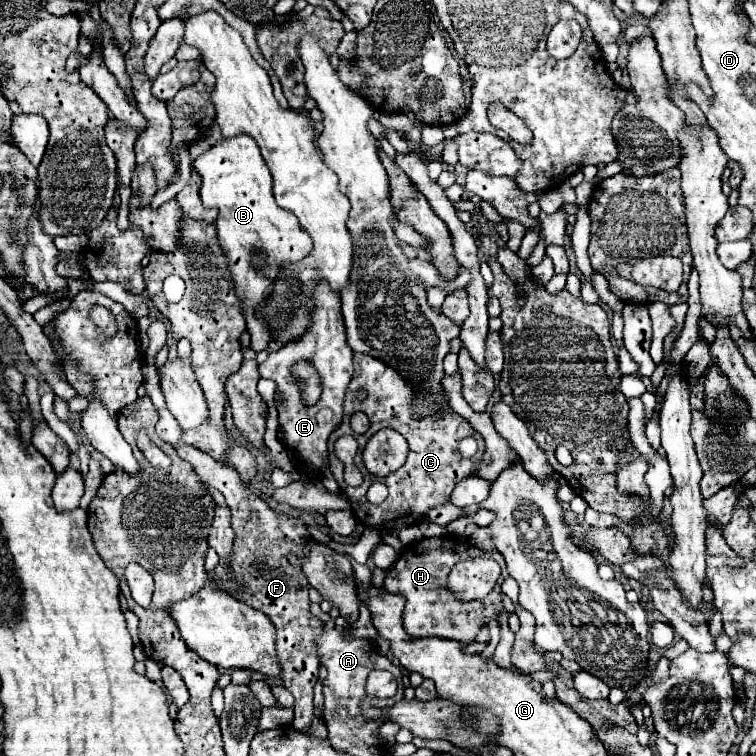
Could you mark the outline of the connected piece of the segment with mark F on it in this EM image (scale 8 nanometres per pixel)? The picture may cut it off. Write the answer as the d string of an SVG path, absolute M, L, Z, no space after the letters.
M146 357L144 359L144 385L146 385L146 395L152 399L152 403L158 409L160 421L156 425L156 433L160 439L174 443L182 459L194 465L198 471L200 479L218 489L230 507L232 513L232 529L236 531L236 543L232 549L232 571L240 579L240 583L248 583L248 595L244 599L250 607L266 613L276 631L278 631L278 657L282 663L282 681L284 687L294 695L294 727L296 731L306 731L310 735L310 725L312 725L312 687L318 679L318 653L316 653L316 635L322 633L324 623L310 613L310 601L308 601L308 589L310 583L304 577L302 571L302 561L308 557L308 531L302 519L294 519L288 515L276 515L264 499L254 495L244 483L240 483L240 475L232 471L232 467L214 461L202 451L196 451L194 447L182 445L180 441L180 425L176 419L170 415L164 395L160 391L160 377L156 371L156 357Z

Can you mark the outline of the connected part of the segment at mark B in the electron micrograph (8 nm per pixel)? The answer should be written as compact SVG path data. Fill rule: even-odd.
M248 135L218 141L192 163L192 169L202 177L202 203L206 207L218 207L216 230L219 243L230 259L236 293L240 295L248 331L252 335L250 347L258 353L270 345L272 333L264 319L256 317L256 309L272 295L272 289L268 287L276 281L280 269L288 263L298 263L312 253L312 239L304 227L300 227L294 213L276 205L272 195L272 175L258 145Z

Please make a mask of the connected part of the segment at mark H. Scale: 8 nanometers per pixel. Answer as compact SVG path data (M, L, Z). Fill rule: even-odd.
M444 533L440 537L428 537L414 541L410 545L404 545L400 551L400 559L394 563L392 569L386 571L384 587L390 593L402 593L406 597L404 607L404 629L412 637L444 637L444 639L456 639L462 643L472 643L480 629L484 625L490 625L490 621L496 621L500 625L500 613L504 611L502 605L502 591L500 585L508 577L504 557L498 551L482 551L480 547L472 545L468 539L462 539L454 533ZM466 557L490 557L502 567L502 575L492 589L490 595L484 599L468 601L464 603L460 597L452 595L448 591L448 573L458 561L464 561Z

